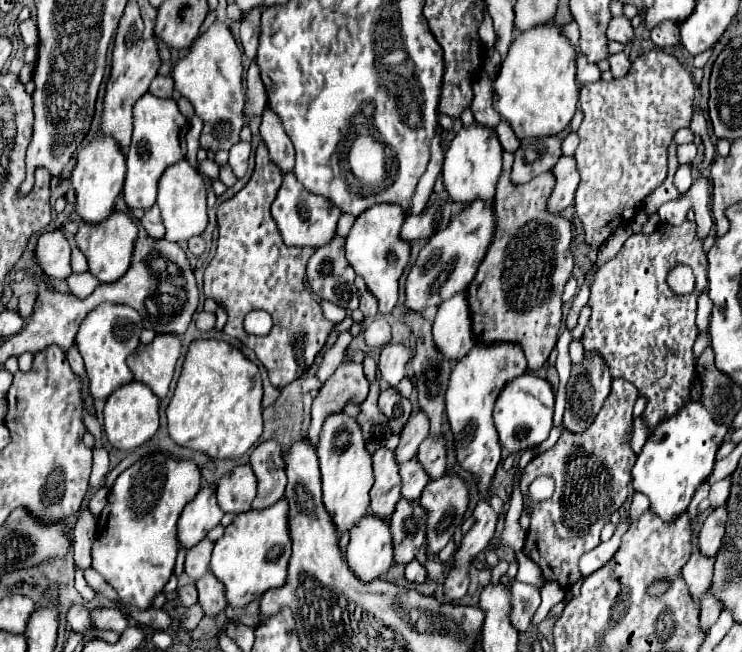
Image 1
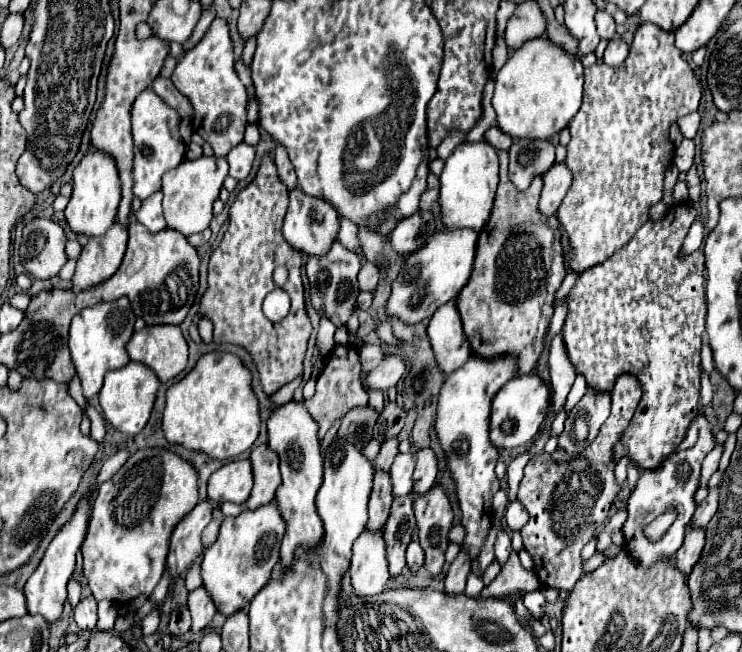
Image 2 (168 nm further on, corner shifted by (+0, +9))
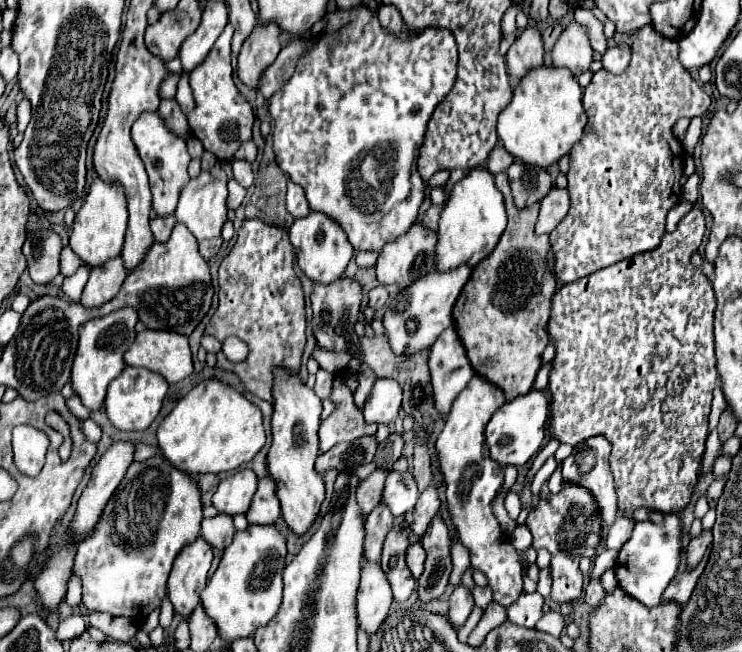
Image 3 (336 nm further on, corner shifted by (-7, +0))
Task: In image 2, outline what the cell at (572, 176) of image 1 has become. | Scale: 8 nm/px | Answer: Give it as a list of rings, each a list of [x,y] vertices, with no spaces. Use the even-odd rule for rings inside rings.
[[[553,164],[543,174],[543,190],[539,198],[539,212],[543,216],[553,216],[561,206],[567,188],[571,186],[571,170],[565,164]]]

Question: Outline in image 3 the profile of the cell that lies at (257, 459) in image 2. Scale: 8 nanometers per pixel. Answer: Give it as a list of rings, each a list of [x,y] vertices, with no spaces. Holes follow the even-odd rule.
[[[270,475],[258,479],[258,491],[254,495],[254,501],[246,513],[248,523],[256,525],[272,525],[280,517],[280,501],[276,497],[276,479]]]

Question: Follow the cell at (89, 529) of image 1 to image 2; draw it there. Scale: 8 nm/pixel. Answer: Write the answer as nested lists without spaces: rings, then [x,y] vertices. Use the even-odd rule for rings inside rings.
[[[93,596],[81,600],[73,612],[75,612],[75,622],[81,630],[95,630],[95,626],[97,626],[97,600]]]

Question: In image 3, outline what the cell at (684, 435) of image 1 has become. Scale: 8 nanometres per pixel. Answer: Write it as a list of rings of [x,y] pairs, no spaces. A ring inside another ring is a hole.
[[[678,513],[664,515],[664,521],[660,525],[652,521],[636,523],[630,541],[624,543],[614,565],[618,585],[646,607],[656,607],[662,601],[662,591],[678,571],[680,549],[682,549],[682,521]]]

